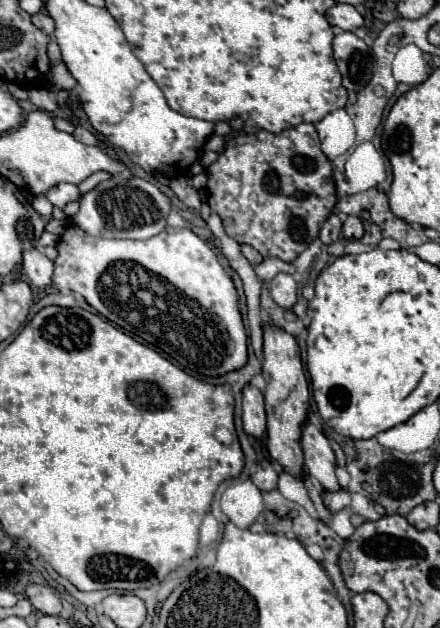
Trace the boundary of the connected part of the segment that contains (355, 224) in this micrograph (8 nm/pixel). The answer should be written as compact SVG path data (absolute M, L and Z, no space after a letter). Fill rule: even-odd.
M350 215L350 217L344 221L342 235L344 235L344 239L362 239L362 235L364 235L362 221L360 221L356 215Z

